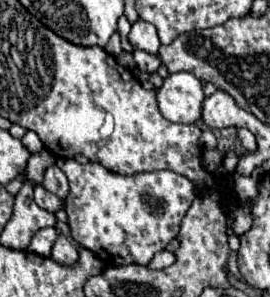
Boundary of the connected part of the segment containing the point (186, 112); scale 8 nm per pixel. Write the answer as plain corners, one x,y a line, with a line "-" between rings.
173,73
157,89
157,105
165,119
173,123
195,123
201,117
203,85
193,73

